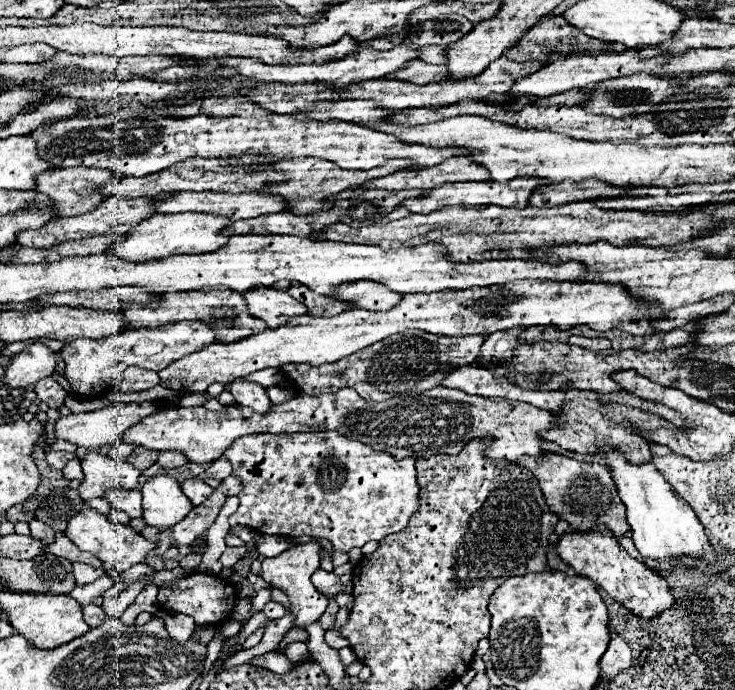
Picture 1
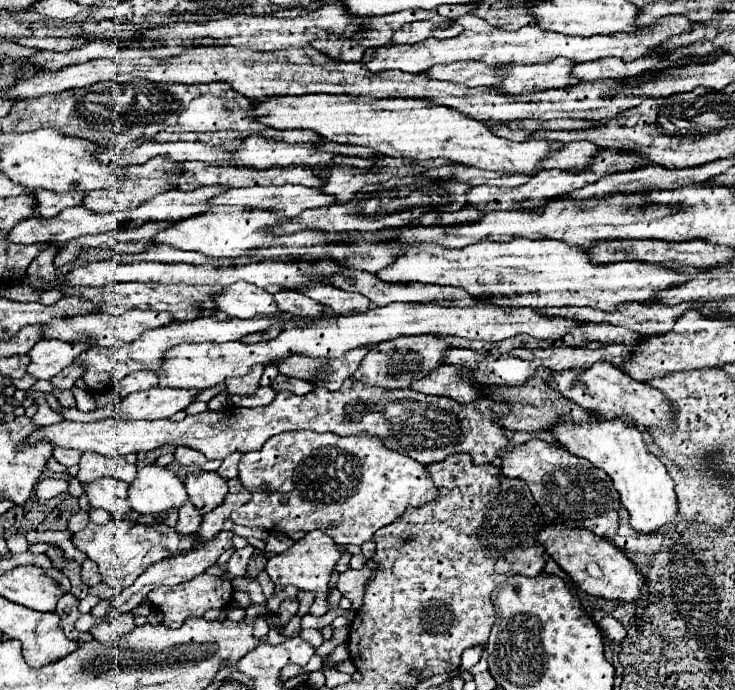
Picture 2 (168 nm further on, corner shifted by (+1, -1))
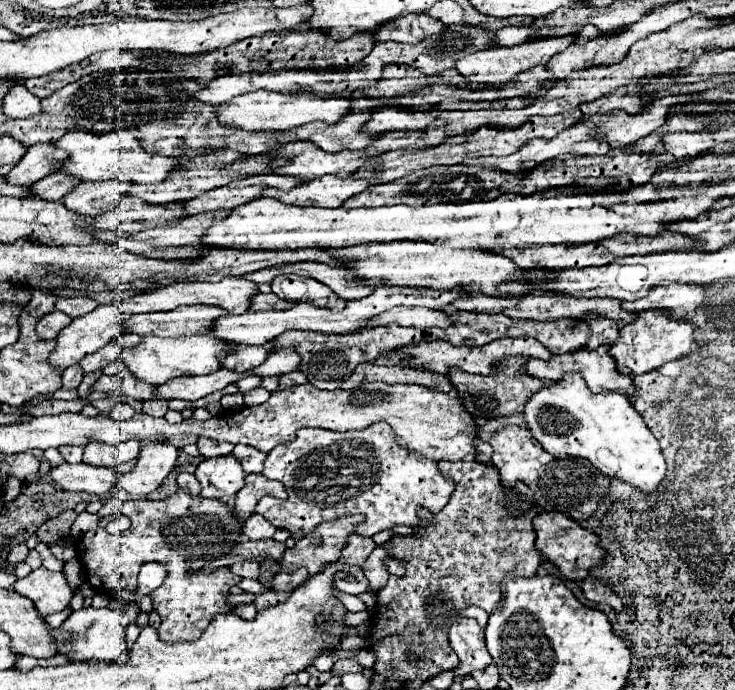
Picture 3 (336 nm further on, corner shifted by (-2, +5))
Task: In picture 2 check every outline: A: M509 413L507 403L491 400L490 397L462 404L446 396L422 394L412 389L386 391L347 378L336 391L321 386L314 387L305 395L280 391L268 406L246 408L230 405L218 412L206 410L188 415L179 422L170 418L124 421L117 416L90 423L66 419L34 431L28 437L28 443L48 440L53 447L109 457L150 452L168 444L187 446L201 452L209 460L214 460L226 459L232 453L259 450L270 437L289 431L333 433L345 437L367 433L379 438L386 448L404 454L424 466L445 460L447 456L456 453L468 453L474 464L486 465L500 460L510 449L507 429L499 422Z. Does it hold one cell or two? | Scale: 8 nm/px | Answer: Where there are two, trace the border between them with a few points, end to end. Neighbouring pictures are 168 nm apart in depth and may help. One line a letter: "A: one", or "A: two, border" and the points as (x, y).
A: one

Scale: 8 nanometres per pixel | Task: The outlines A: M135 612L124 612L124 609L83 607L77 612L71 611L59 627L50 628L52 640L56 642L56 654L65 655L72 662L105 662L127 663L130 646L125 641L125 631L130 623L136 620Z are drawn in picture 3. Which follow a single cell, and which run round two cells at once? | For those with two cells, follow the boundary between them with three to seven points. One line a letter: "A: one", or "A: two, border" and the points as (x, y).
A: one

